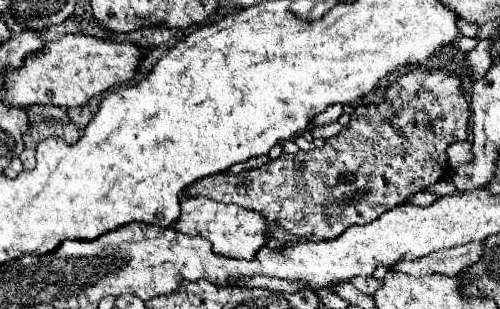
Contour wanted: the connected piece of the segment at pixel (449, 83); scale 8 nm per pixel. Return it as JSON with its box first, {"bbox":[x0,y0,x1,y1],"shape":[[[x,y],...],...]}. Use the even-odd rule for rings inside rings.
{"bbox":[186,69,470,247],"shape":[[[414,69],[402,75],[392,87],[386,89],[382,103],[364,103],[354,109],[350,123],[334,137],[328,137],[322,149],[298,151],[294,155],[282,153],[278,159],[268,161],[262,167],[242,171],[238,175],[216,173],[202,177],[186,187],[188,197],[208,197],[220,203],[236,203],[244,209],[254,209],[266,219],[270,227],[266,231],[266,247],[282,247],[282,243],[302,243],[318,239],[334,239],[346,231],[346,227],[362,225],[374,221],[378,215],[390,211],[396,205],[402,205],[410,195],[432,187],[442,181],[448,173],[446,147],[468,139],[470,111],[468,101],[462,95],[460,79],[442,69]],[[276,229],[282,229],[286,235],[274,235]]]}

